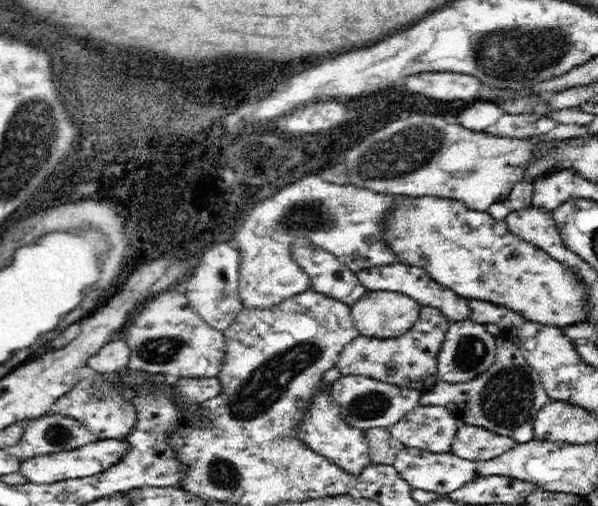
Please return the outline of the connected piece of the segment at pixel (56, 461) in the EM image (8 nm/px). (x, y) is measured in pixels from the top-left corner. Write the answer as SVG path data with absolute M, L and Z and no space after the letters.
M96 439L90 444L70 451L34 456L21 461L19 471L34 484L51 484L63 479L80 479L95 476L110 469L114 464L118 464L128 452L130 452L130 445L127 445L123 439Z

